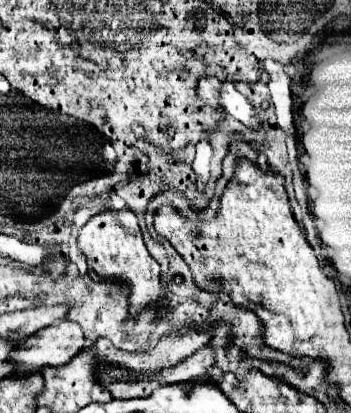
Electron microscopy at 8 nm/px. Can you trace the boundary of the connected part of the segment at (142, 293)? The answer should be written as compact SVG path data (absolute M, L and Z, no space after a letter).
M108 209L104 213L94 215L78 235L78 247L82 255L86 257L88 269L98 275L104 281L116 281L124 283L130 287L130 297L128 297L128 321L124 323L124 333L128 335L132 331L132 325L136 317L148 309L148 307L158 307L160 301L164 299L164 287L160 281L160 265L150 257L144 241L142 241L142 231L138 225L136 215L130 209Z

